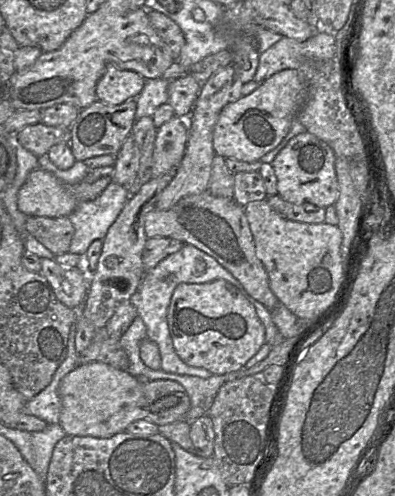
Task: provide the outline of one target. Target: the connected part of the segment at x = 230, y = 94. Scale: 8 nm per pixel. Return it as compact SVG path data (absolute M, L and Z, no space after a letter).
M232 64L215 72L201 86L194 107L187 119L188 140L182 161L177 167L174 176L158 197L155 208L168 210L185 196L199 194L209 190L209 179L212 161L215 156L213 149L213 130L221 110L229 103L242 97L243 83L238 77Z

